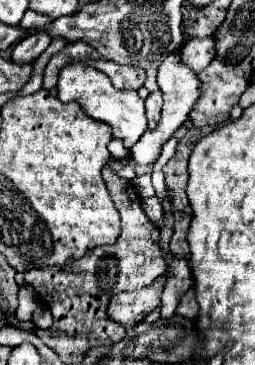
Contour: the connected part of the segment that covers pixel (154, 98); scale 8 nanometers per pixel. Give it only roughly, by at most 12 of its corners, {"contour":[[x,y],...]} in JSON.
{"contour":[[156,91],[146,99],[148,129],[160,121],[162,93]]}

